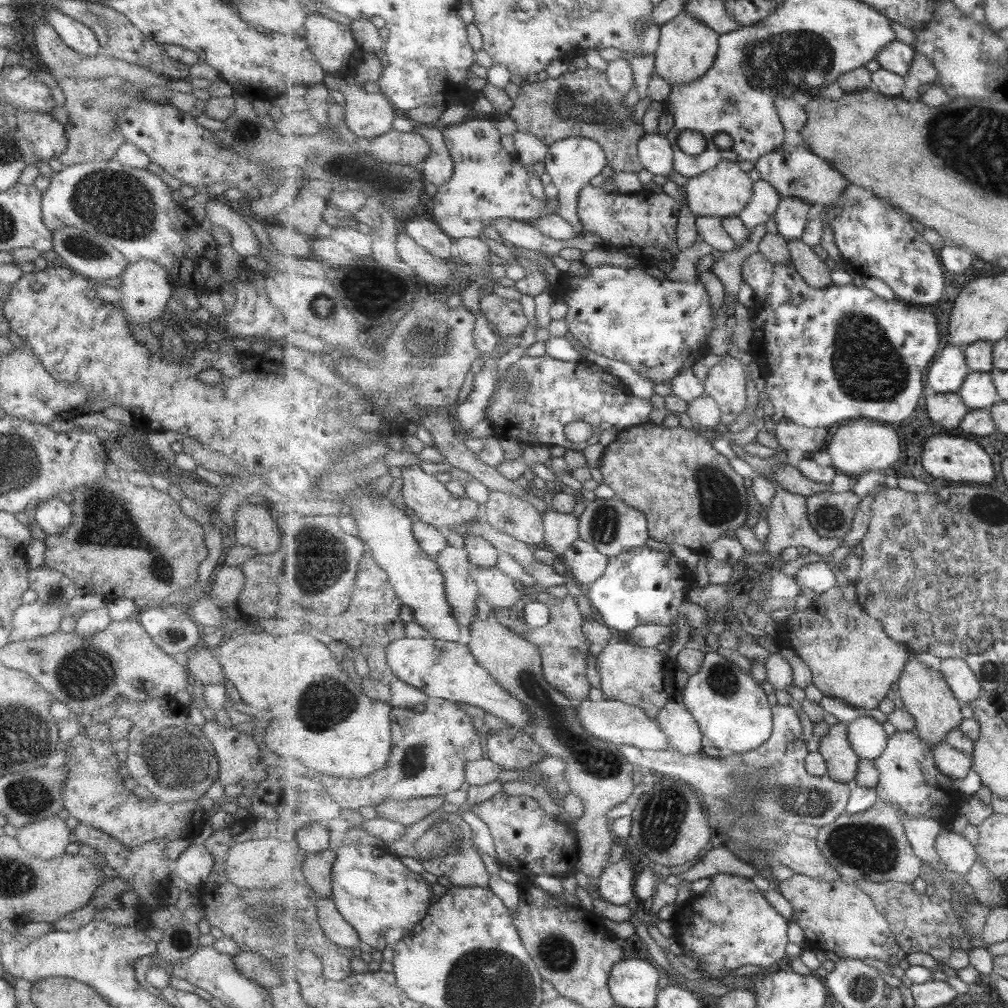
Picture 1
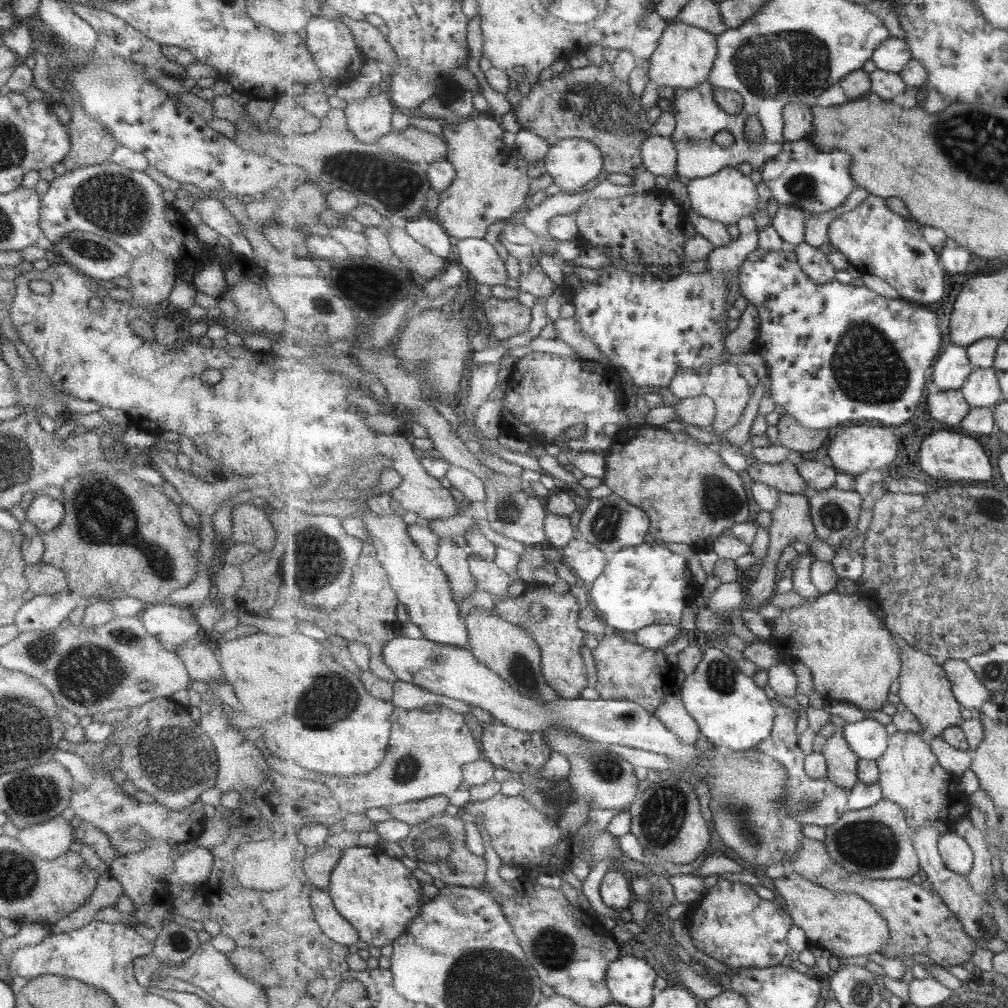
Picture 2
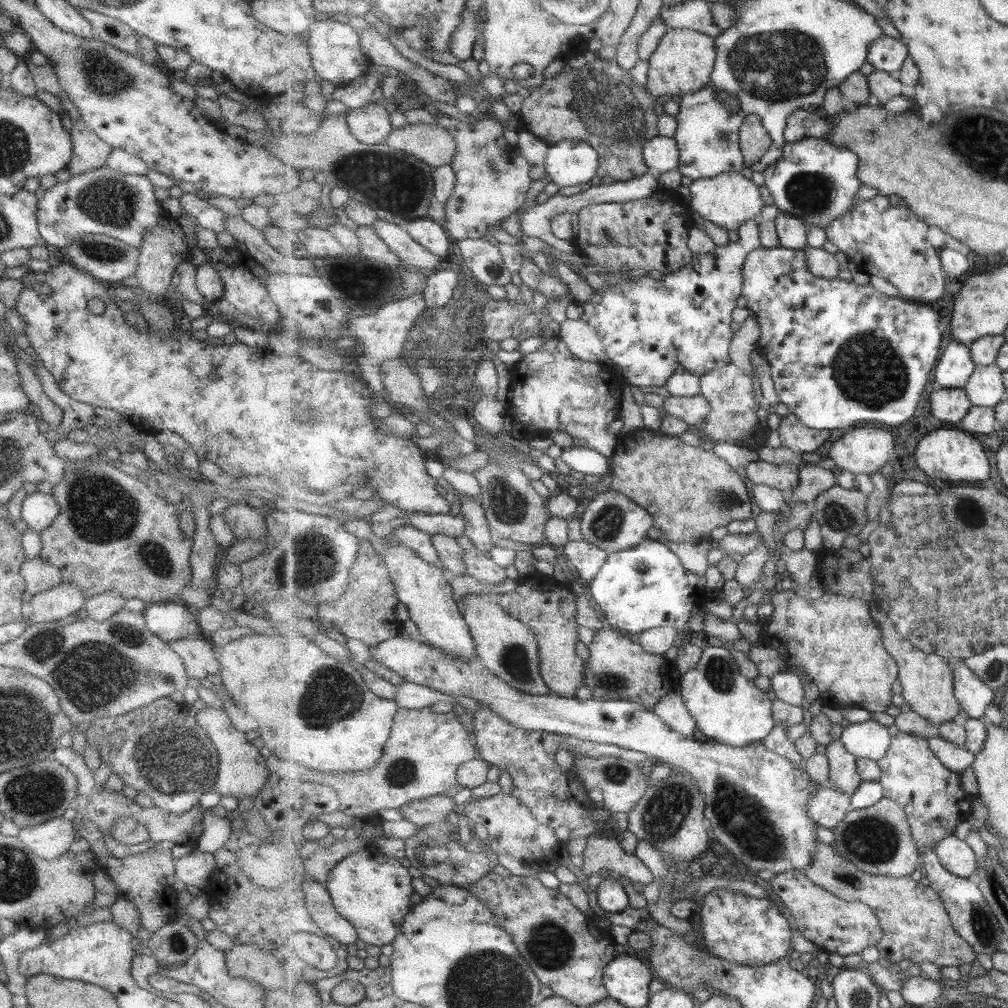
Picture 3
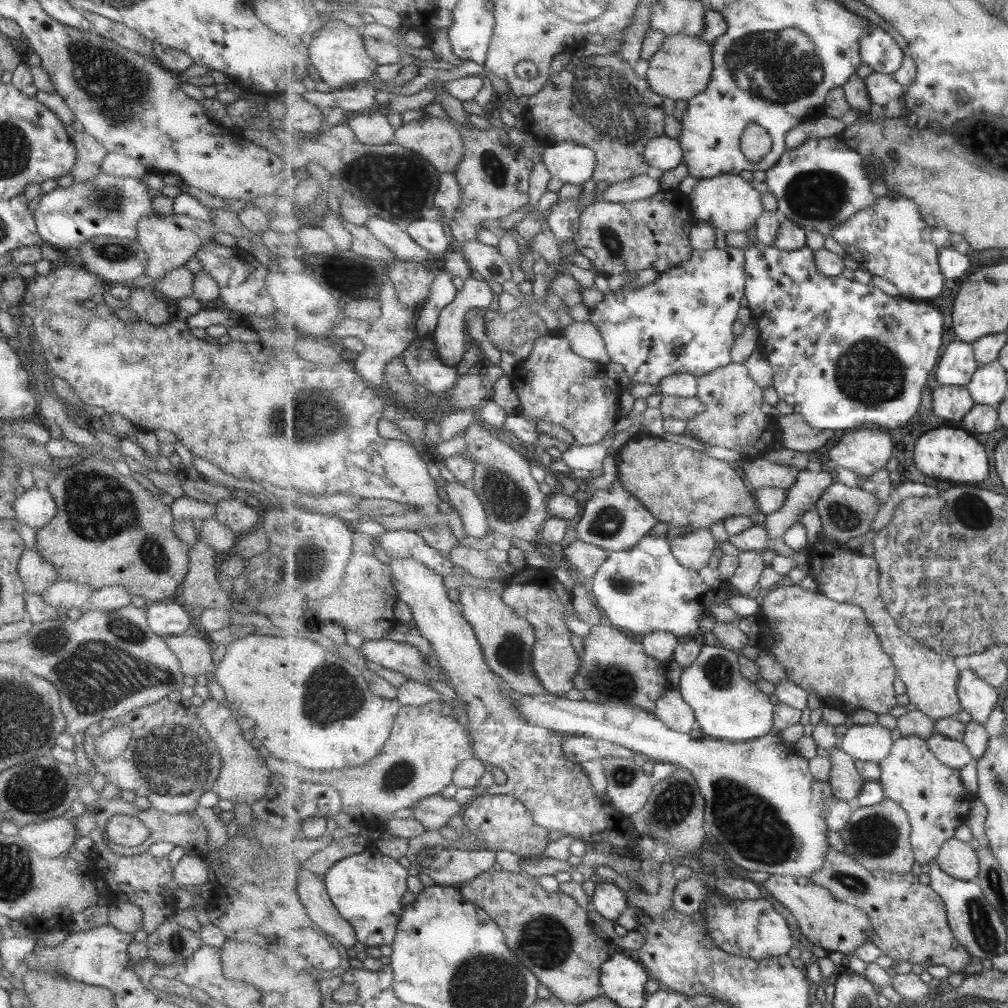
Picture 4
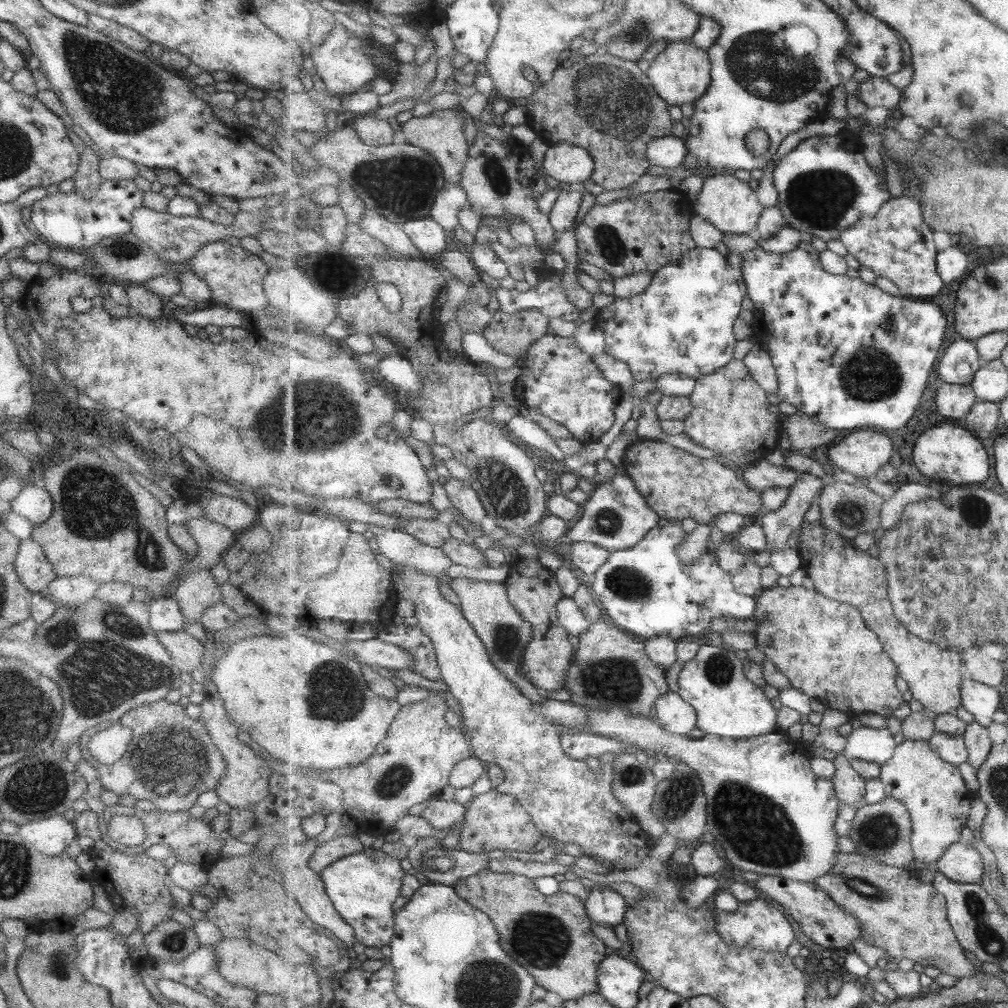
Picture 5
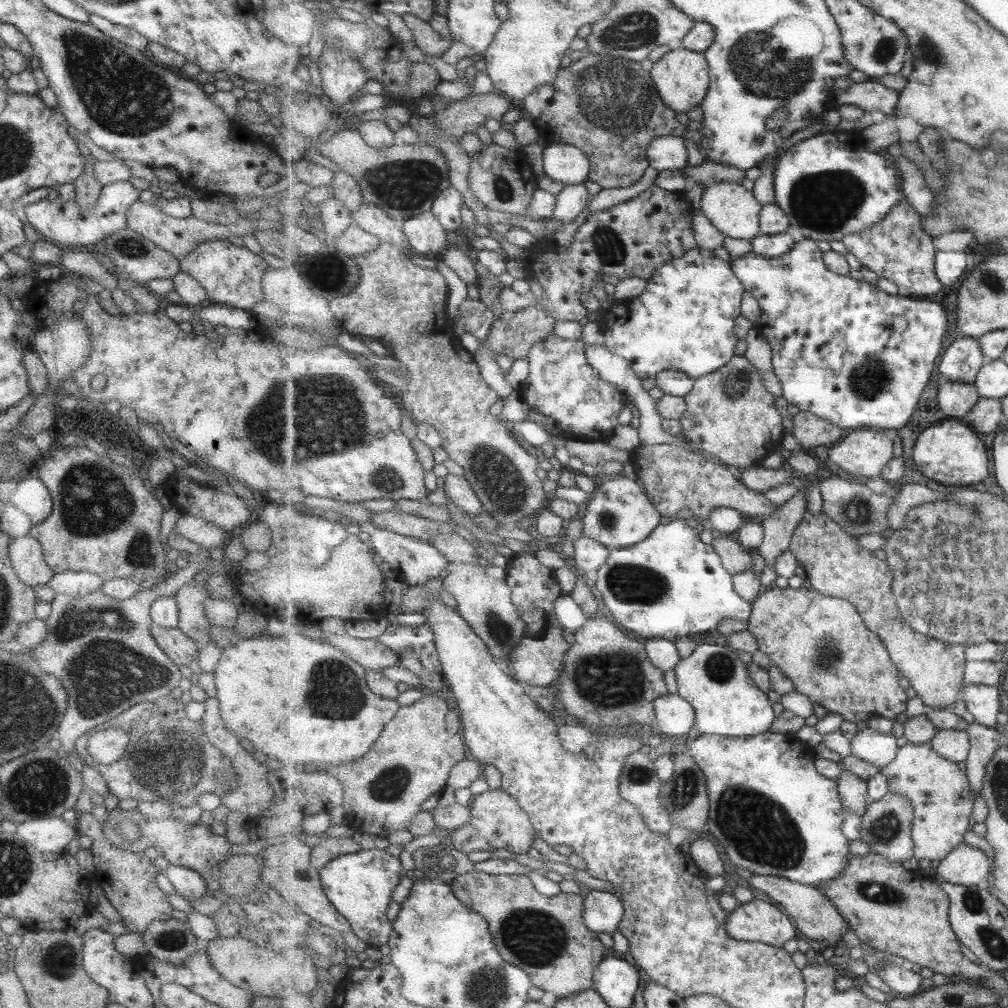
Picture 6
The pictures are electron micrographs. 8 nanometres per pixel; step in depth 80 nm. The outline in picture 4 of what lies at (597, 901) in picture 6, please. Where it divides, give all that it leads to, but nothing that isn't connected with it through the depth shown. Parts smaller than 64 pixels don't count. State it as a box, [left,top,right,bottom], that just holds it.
[591,881,629,922]

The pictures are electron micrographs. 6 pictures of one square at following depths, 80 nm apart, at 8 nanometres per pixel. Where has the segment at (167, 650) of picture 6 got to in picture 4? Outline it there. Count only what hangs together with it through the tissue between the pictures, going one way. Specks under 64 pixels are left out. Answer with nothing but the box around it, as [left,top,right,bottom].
[162,634,216,678]

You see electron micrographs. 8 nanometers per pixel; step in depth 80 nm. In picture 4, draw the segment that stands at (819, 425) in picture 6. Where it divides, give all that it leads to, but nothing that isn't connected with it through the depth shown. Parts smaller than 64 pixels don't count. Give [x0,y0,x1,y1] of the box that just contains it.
[778,412,835,454]

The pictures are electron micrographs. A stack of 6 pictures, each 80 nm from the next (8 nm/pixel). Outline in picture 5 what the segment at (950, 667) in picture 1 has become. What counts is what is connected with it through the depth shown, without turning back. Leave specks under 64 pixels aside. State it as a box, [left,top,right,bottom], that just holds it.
[961,679,1002,727]

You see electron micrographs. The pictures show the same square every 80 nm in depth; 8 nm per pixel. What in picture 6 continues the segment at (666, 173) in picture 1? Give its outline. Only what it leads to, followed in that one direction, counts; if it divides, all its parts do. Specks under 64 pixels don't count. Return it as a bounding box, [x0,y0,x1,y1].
[648,137,689,173]

